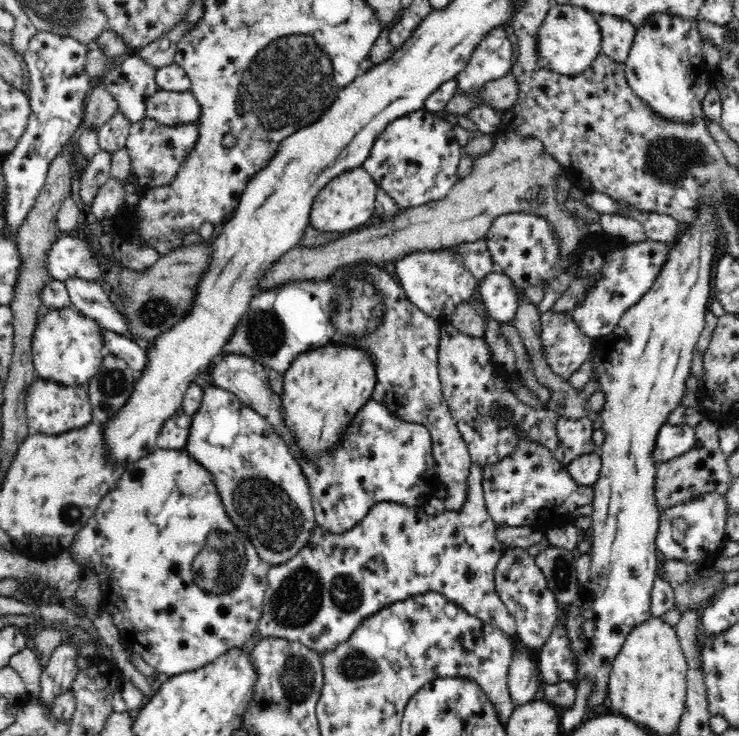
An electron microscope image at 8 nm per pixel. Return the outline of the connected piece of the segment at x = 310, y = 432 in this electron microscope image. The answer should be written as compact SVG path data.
M328 343L299 354L283 375L283 414L287 425L297 436L299 446L310 457L338 444L340 434L346 428L350 428L358 410L361 410L362 406L365 406L366 402L372 399L372 392L374 392L376 382L378 382L376 379L376 361L374 361L372 353L366 347L344 343Z

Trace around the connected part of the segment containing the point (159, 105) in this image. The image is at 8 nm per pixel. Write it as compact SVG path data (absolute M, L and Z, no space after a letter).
M158 90L147 102L146 115L153 123L166 126L186 126L201 119L202 109L192 92Z

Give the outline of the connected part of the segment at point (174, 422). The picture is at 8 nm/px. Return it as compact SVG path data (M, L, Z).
M180 407L164 422L162 430L158 432L157 449L185 449L189 442L190 428L193 416L184 412Z

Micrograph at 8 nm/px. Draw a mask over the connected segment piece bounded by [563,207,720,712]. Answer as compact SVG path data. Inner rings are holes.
M710 207L702 208L698 210L700 216L698 216L698 222L692 224L692 226L684 226L681 229L680 236L676 244L671 245L670 254L668 254L668 262L662 266L658 278L653 282L650 290L636 303L634 306L630 306L628 310L622 315L618 326L607 335L600 339L591 339L591 350L593 350L594 358L592 360L592 375L591 380L595 380L597 384L597 391L604 396L604 404L602 409L597 412L598 419L600 419L600 431L604 433L604 442L600 445L601 455L601 472L599 478L592 486L594 488L594 498L592 506L592 543L590 547L589 557L590 570L589 579L586 581L584 586L579 587L577 597L573 603L569 603L564 610L564 616L566 616L563 626L565 627L566 634L569 640L570 652L573 656L573 662L577 663L575 668L576 678L572 681L576 688L580 682L586 680L592 684L592 688L586 697L585 708L588 708L590 712L598 712L600 706L606 705L608 699L609 690L609 672L611 664L614 658L616 658L618 652L622 648L628 633L639 624L646 622L651 616L650 614L650 603L651 603L651 590L654 581L657 580L658 576L656 570L658 570L658 560L656 560L656 534L659 529L659 514L660 507L658 507L658 499L656 499L656 479L658 473L658 463L654 459L653 449L657 445L657 437L660 430L668 424L670 414L672 414L678 406L683 405L682 398L686 394L686 382L691 376L692 371L692 355L696 350L697 342L704 330L705 316L706 316L706 304L708 304L708 294L710 294L710 268L712 268L712 260L714 258L714 247L716 241L720 238L717 233L717 220L713 216L713 211Z

